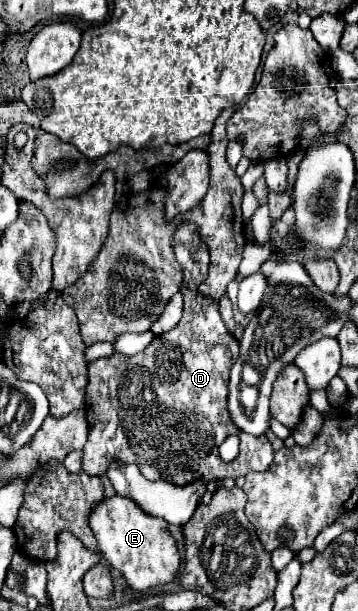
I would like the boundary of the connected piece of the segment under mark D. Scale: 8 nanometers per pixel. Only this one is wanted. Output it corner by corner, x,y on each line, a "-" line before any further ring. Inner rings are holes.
182,222
174,232
172,248
184,274
180,288
184,296
184,310
180,322
170,332
156,336
140,354
112,354
88,364
86,418
90,422
90,434
82,460
82,470
86,474
102,476
110,460
116,458
126,464
136,462
138,470
148,480
166,480
174,486
186,486
196,480
208,482
216,478
244,477
250,471
267,470
273,462
275,451
267,437
250,436
242,430
236,430
228,414
228,374
238,356
238,340
228,334
218,312
218,302
198,292
198,284
206,280
206,266
210,264
208,246
192,222
-
230,434
240,438
240,456
232,464
222,464
218,458
218,446

